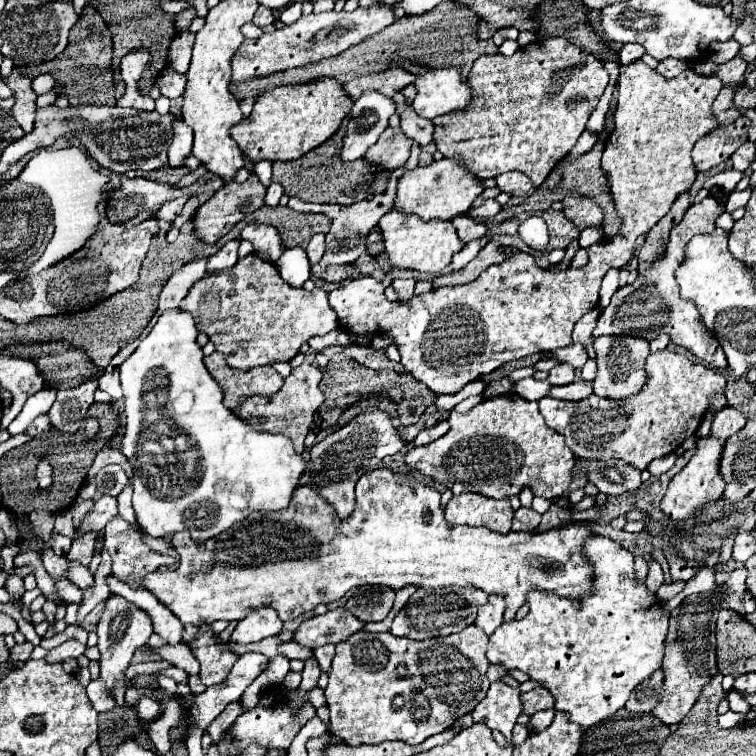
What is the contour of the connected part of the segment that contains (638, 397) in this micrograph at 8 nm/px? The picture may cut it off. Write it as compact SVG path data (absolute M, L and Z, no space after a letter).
M670 349L650 353L645 369L650 377L642 391L630 397L630 401L600 399L594 393L582 401L544 397L540 399L540 413L552 429L566 437L566 445L578 459L608 461L616 457L644 471L652 459L666 457L676 451L686 437L696 435L710 407L710 399L726 393L726 377L722 373Z

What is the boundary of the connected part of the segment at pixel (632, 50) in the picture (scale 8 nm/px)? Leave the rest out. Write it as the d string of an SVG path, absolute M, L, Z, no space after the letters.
M628 43L624 45L620 51L618 51L618 57L624 65L628 65L630 61L638 61L646 51L642 49L642 45L636 45L636 43Z

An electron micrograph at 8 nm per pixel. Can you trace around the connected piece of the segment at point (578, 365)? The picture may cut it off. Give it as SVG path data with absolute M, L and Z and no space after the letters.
M568 345L564 349L552 351L552 357L560 359L562 363L574 365L574 369L582 369L584 363L586 363L586 359L588 359L588 353L586 353L584 345Z

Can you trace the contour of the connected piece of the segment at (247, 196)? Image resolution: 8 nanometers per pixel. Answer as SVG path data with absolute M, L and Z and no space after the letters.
M252 175L246 183L238 183L238 181L230 181L226 183L218 193L214 193L194 215L192 225L194 225L194 235L208 243L214 245L220 237L224 237L238 221L242 221L248 213L254 213L256 209L260 209L264 205L264 195L266 195L266 187L258 181L256 175Z

